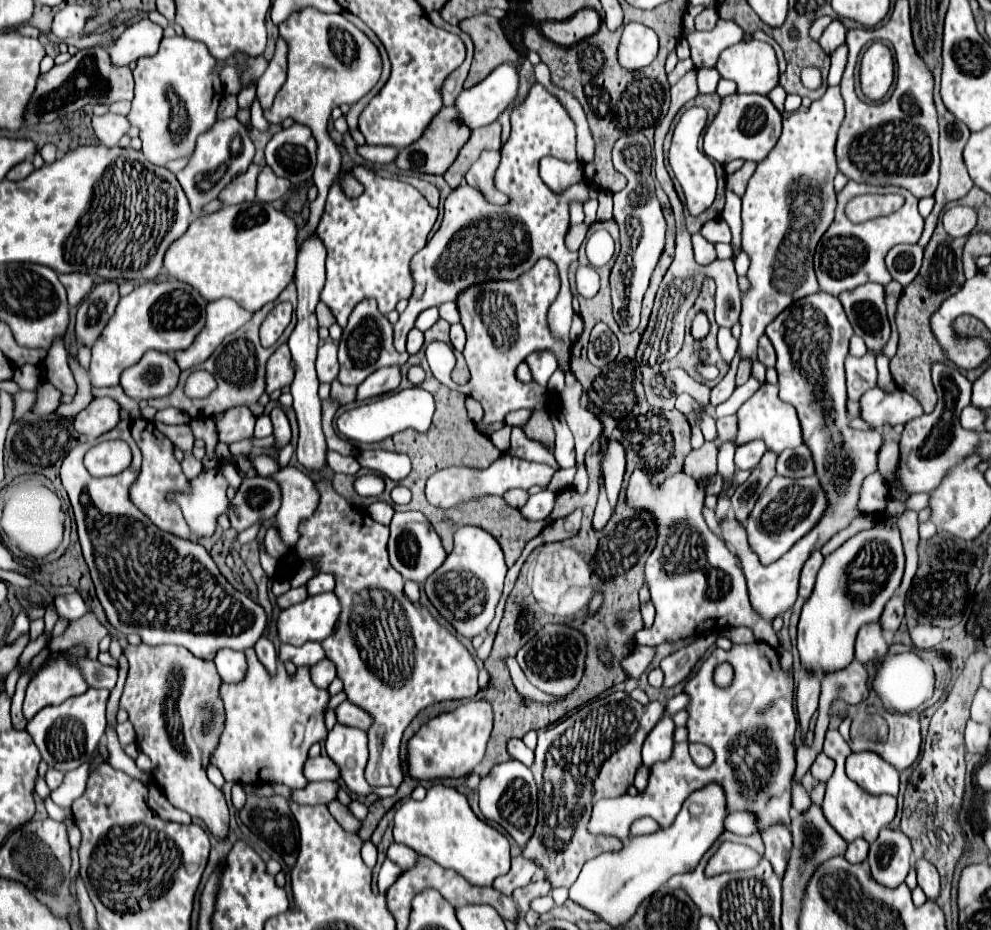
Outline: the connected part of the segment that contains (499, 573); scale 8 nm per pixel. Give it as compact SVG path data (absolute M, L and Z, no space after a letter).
M459 527L455 531L453 551L447 555L445 563L429 575L425 581L425 593L433 607L455 627L461 637L475 637L485 633L487 625L495 615L495 605L503 591L503 579L507 565L503 561L503 551L499 543L479 527Z

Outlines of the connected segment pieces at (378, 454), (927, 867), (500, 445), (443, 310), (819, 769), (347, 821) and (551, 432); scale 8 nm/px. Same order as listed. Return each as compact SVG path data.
M361 451L359 463L361 467L381 473L383 477L389 477L393 481L405 479L411 471L409 457L401 453L391 453L391 451Z
M917 859L913 863L913 869L917 873L917 885L923 889L927 899L937 899L939 875L937 875L937 869L933 867L933 863L929 863L927 859Z
M505 425L501 431L497 431L497 433L493 433L493 437L491 437L491 441L495 443L495 447L499 449L499 451L507 451L509 449L509 435L511 435L511 429L513 427L509 427L509 425Z
M443 303L443 305L439 305L439 317L441 319L445 319L447 323L457 323L459 321L459 315L457 315L457 307L455 307L455 303Z
M819 753L819 757L815 759L815 763L811 765L809 773L811 773L813 779L817 779L817 781L827 781L829 775L833 773L833 761L831 761L825 753Z
M333 799L331 803L327 803L327 809L329 809L329 813L337 819L337 823L339 823L345 831L351 831L351 833L357 831L359 819L355 819L355 817L351 815L351 811L349 811L345 805L341 805L337 799Z
M533 411L529 421L525 423L525 435L533 441L543 443L545 447L553 447L555 443L555 429L549 419L547 411Z

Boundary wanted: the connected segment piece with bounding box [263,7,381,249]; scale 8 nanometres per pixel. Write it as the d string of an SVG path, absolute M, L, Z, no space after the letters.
M305 7L301 11L293 11L283 23L279 23L279 37L287 43L287 81L279 89L275 103L269 111L265 111L265 119L271 123L281 123L287 117L293 117L297 123L307 125L317 139L317 167L313 173L315 187L319 195L313 203L309 203L309 219L305 227L299 229L297 249L301 243L315 233L317 223L323 215L327 187L333 181L333 175L341 169L339 147L329 141L327 121L335 107L353 105L363 95L367 95L381 77L381 55L377 47L367 39L363 31L359 31L353 23L349 23L343 15L321 13L315 7Z

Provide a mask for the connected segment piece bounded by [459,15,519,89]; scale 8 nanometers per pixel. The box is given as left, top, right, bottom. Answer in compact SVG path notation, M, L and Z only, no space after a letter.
M477 15L463 19L459 27L473 39L475 45L475 57L471 63L471 71L465 79L465 89L477 85L501 63L515 63L519 59L517 51L511 47L503 33L499 19L489 15Z

